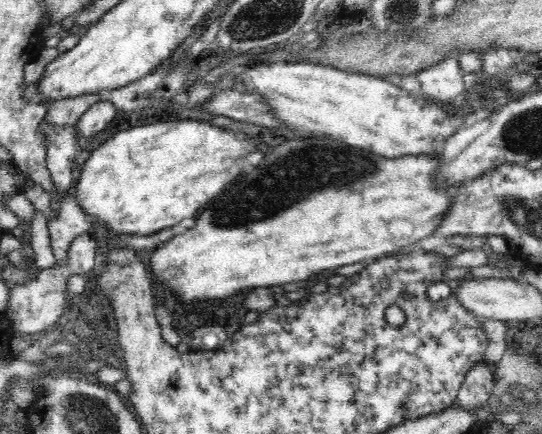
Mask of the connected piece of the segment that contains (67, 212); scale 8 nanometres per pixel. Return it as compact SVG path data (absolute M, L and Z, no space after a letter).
M69 189L60 195L58 199L60 212L55 220L49 221L48 225L50 245L53 248L56 263L59 265L67 265L69 247L79 235L94 231L93 224L79 208L72 190Z

